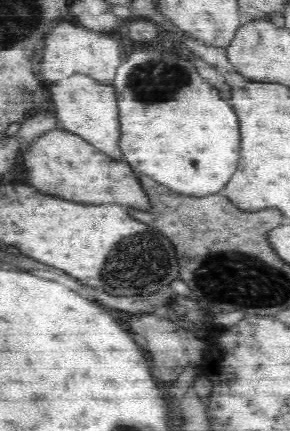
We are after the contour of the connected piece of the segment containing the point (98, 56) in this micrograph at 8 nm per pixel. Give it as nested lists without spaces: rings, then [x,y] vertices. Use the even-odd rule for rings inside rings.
[[[68,21],[55,23],[50,33],[47,34],[42,50],[42,63],[40,72],[45,84],[53,84],[72,72],[83,72],[99,79],[100,82],[113,82],[115,72],[120,61],[125,57],[116,31],[96,32],[84,25],[71,24]]]

